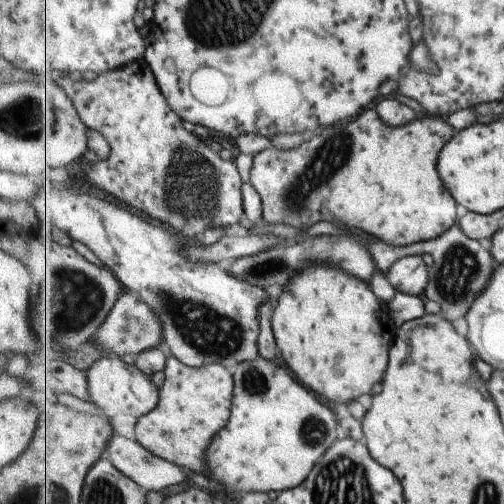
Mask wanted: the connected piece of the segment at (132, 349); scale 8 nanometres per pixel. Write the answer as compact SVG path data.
M128 290L125 294L121 294L106 323L99 328L95 344L104 352L108 352L109 356L121 359L125 354L138 356L155 346L163 347L163 322L138 293Z

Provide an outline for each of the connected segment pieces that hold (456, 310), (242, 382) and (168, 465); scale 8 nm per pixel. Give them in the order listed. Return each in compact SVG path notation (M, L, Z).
M457 223L439 238L416 243L412 248L420 252L428 252L434 258L433 265L429 267L429 284L425 296L439 304L442 309L441 314L453 324L459 318L466 318L475 300L491 282L491 276L497 268L495 256L490 252L489 245L469 238Z
M263 356L247 360L234 369L235 395L231 406L231 419L227 427L215 436L207 448L207 468L211 470L211 483L216 481L229 492L283 492L305 482L321 456L337 442L337 416L317 400L315 392L301 388L277 362Z
M121 434L111 438L102 459L113 462L123 474L135 480L146 491L160 491L189 479L187 468L178 466L165 458L151 454L136 440Z

